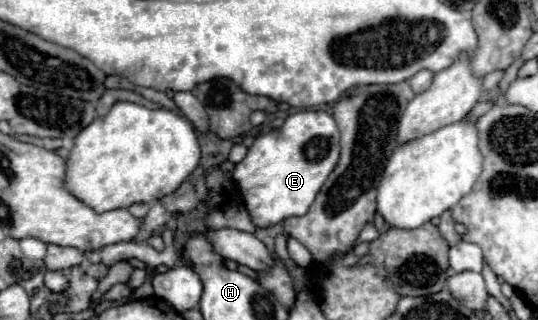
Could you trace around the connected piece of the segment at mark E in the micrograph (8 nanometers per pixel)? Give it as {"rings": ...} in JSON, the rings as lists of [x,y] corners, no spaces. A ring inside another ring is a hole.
{"rings":[[[302,110],[284,120],[280,128],[256,136],[242,162],[236,164],[232,180],[256,228],[270,228],[290,216],[308,212],[318,190],[334,170],[340,156],[340,132],[334,118],[322,110]]]}

